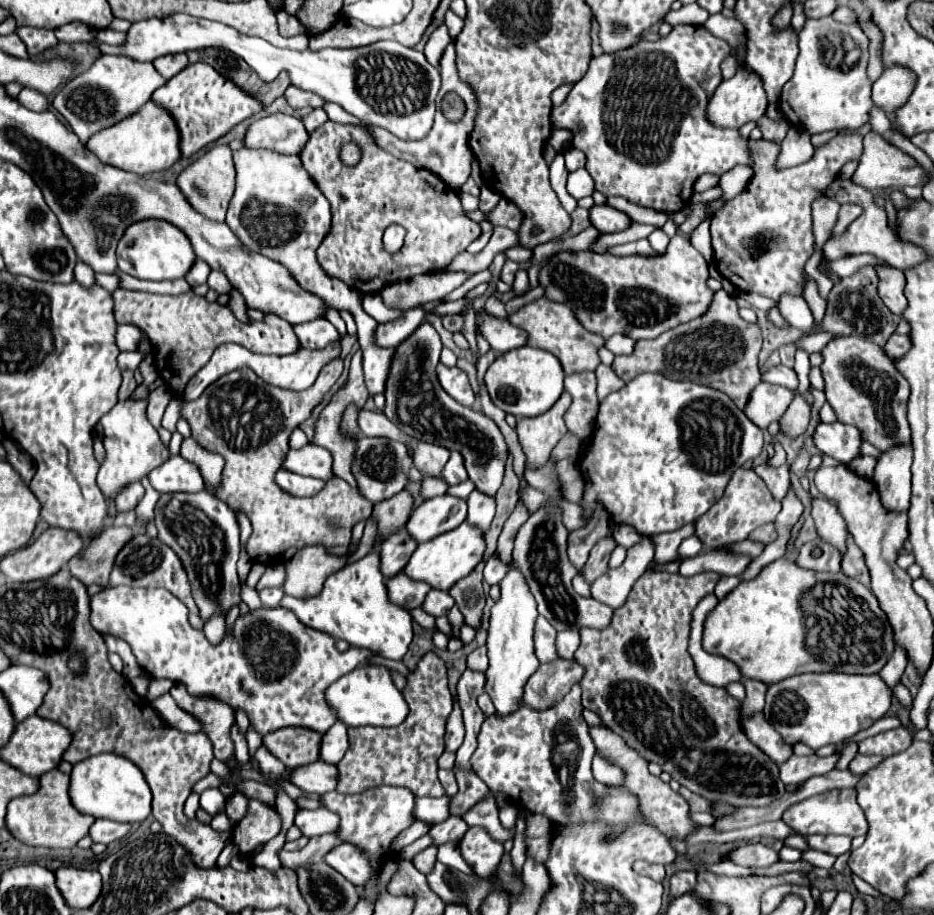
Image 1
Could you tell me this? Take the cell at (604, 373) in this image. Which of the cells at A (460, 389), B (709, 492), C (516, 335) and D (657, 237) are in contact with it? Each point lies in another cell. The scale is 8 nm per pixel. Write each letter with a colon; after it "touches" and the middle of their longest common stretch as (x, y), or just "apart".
A: apart
B: touches (614, 391)
C: apart
D: apart

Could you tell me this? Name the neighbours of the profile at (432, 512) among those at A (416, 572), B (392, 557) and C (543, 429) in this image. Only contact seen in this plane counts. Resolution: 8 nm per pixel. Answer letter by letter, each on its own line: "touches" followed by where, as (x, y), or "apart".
A: touches (443, 532)
B: touches (411, 536)
C: apart

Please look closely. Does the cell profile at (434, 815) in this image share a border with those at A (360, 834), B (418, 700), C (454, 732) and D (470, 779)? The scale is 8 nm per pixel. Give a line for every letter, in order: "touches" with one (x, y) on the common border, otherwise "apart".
A: touches (412, 810)
B: touches (431, 797)
C: apart
D: touches (448, 805)

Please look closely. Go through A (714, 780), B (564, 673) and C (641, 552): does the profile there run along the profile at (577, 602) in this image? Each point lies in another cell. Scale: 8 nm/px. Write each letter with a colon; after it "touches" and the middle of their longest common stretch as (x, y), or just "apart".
A: touches (601, 628)
B: apart
C: touches (602, 602)

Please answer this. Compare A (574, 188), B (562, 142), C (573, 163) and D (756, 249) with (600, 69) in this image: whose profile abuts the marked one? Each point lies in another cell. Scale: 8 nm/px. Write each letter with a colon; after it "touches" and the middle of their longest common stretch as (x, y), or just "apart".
A: touches (590, 176)
B: touches (568, 130)
C: touches (583, 153)
D: touches (750, 152)

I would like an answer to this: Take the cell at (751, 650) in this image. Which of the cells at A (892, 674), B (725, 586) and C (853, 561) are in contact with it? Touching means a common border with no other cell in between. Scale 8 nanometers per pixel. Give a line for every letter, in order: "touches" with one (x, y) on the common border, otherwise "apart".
A: touches (887, 660)
B: touches (730, 591)
C: touches (855, 578)

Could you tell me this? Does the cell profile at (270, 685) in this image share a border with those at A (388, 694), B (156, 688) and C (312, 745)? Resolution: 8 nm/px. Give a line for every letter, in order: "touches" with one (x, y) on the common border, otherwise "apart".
A: touches (332, 683)
B: touches (164, 678)
C: touches (294, 726)

